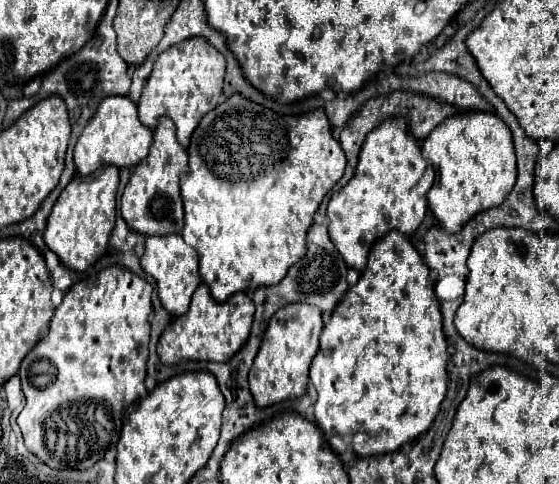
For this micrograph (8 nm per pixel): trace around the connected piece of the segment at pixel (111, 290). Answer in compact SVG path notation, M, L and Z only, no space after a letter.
M109 266L101 270L97 278L73 284L55 310L45 336L21 362L21 384L27 404L17 416L17 424L23 432L25 446L49 468L91 468L117 444L123 412L129 404L148 394L143 380L146 378L151 290L147 280L119 266Z

